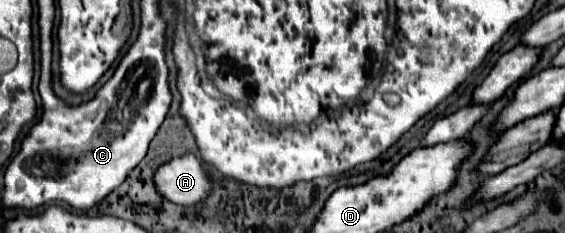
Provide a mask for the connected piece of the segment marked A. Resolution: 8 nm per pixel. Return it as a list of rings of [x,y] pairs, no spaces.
[[[184,153],[160,165],[154,173],[154,185],[164,199],[180,207],[200,205],[212,191],[210,175],[194,153]]]

